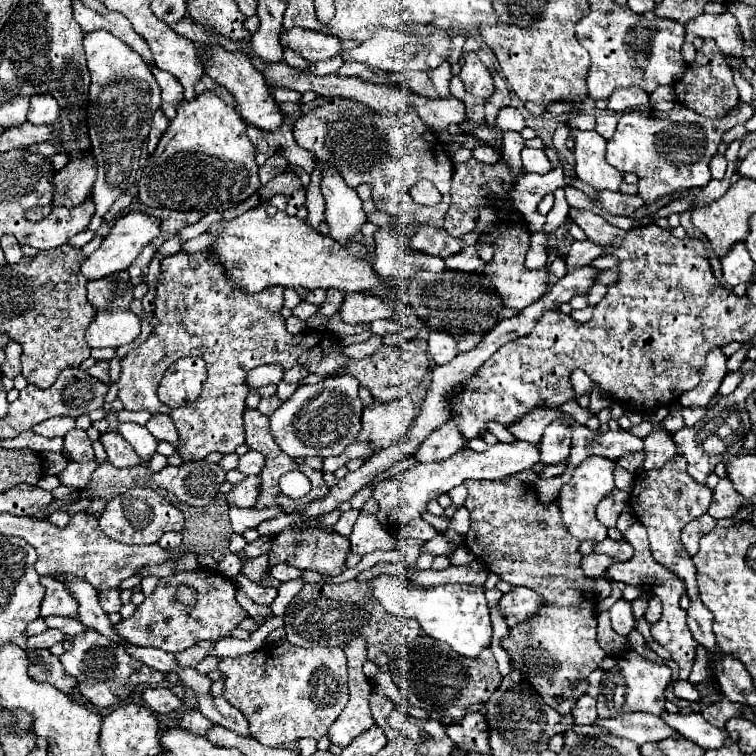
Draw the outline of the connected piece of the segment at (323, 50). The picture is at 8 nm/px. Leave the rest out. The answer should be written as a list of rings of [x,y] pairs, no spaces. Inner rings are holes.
[[[302,27],[282,31],[280,43],[288,49],[294,49],[294,53],[304,57],[306,61],[326,61],[326,59],[338,55],[338,51],[340,51],[338,37],[302,29]]]

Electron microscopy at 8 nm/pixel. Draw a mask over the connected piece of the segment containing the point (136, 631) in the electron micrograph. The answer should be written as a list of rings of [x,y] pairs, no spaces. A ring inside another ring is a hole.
[[[200,571],[200,573],[176,573],[160,579],[154,595],[146,597],[142,605],[136,607],[134,615],[122,619],[114,625],[114,631],[120,639],[138,645],[138,647],[156,647],[168,653],[180,653],[198,641],[218,641],[228,635],[236,625],[248,617],[248,613],[238,605],[234,597],[234,583],[222,575]],[[188,585],[196,591],[196,605],[188,607],[180,601],[174,601],[174,587]]]

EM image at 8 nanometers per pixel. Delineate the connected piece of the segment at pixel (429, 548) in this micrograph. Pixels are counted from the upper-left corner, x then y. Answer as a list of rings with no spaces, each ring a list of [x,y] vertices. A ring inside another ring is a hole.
[[[438,533],[436,537],[426,542],[426,544],[421,548],[420,553],[429,552],[434,555],[447,554],[451,556],[458,547],[459,546],[456,547],[452,545],[443,533]]]

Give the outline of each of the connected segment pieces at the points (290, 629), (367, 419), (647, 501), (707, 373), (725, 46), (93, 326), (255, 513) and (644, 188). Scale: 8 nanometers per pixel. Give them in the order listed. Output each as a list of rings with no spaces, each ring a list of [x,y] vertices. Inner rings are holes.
[[[356,579],[334,585],[334,583],[312,583],[304,585],[302,591],[290,601],[284,615],[284,631],[286,639],[292,645],[298,647],[344,647],[344,639],[352,635],[360,635],[368,643],[368,661],[374,661],[376,665],[386,665],[398,647],[410,643],[418,635],[422,635],[422,629],[416,621],[394,617],[374,601],[374,595],[370,593],[370,581],[360,583]]]
[[[410,397],[396,401],[372,401],[362,413],[362,431],[358,441],[374,441],[380,449],[390,447],[406,433],[410,421],[416,417],[416,407]]]
[[[674,457],[664,467],[652,469],[652,471],[642,471],[642,473],[638,473],[634,477],[630,507],[632,507],[634,515],[636,515],[636,519],[648,531],[650,549],[652,549],[652,557],[656,559],[656,563],[668,567],[686,585],[686,595],[690,599],[690,607],[686,609],[686,613],[688,613],[686,621],[688,621],[688,629],[690,629],[692,637],[700,645],[704,645],[710,655],[716,655],[714,633],[712,633],[712,613],[698,599],[696,567],[694,567],[690,555],[682,549],[682,543],[678,541],[678,533],[682,531],[682,527],[686,523],[690,523],[692,519],[700,517],[702,513],[706,513],[710,501],[712,501],[712,489],[702,485],[702,483],[698,483],[698,481],[694,481],[686,473],[686,459],[684,457]]]
[[[714,349],[708,357],[706,357],[706,365],[702,369],[702,381],[694,391],[686,391],[682,393],[682,397],[678,399],[678,403],[682,407],[692,407],[692,405],[702,405],[706,407],[708,401],[716,395],[720,381],[724,379],[724,375],[728,373],[726,369],[726,357],[722,355],[720,349]]]
[[[720,13],[720,15],[698,15],[690,23],[684,25],[686,37],[684,41],[693,43],[696,37],[710,37],[718,43],[718,49],[728,57],[738,57],[738,63],[744,63],[744,49],[742,49],[742,37],[738,29],[738,21],[732,13]]]
[[[100,311],[86,329],[86,343],[90,347],[112,347],[132,343],[140,335],[140,317],[132,311]]]
[[[230,507],[230,521],[234,533],[244,533],[246,529],[258,527],[262,521],[278,515],[280,509],[240,509],[240,507]]]
[[[744,101],[722,119],[706,119],[682,105],[672,109],[674,121],[658,119],[652,113],[654,111],[634,110],[620,115],[616,133],[608,139],[606,151],[606,161],[612,167],[622,173],[638,175],[638,193],[646,203],[656,201],[660,193],[706,187],[712,179],[708,163],[720,145],[722,133],[732,129],[736,123],[746,123],[754,115],[752,107]]]

